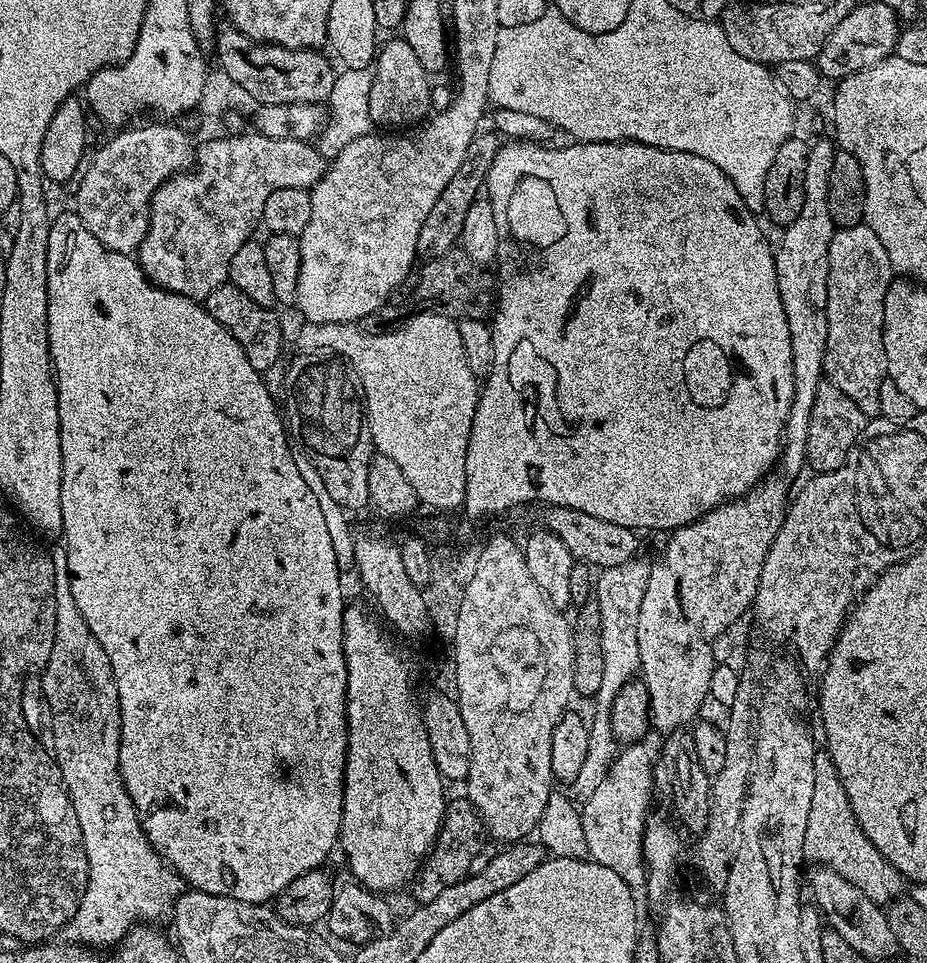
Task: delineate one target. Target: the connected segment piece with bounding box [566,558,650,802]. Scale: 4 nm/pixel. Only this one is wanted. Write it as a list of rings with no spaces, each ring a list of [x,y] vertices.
[[[637,558],[622,562],[622,566],[603,569],[594,580],[594,598],[598,602],[598,610],[602,610],[602,686],[598,686],[594,700],[604,708],[597,710],[596,717],[591,717],[586,759],[578,778],[574,778],[574,782],[566,788],[567,795],[577,802],[588,800],[590,794],[594,794],[598,786],[602,786],[606,774],[610,774],[610,766],[614,766],[616,761],[618,741],[612,732],[609,709],[618,692],[640,671],[638,614],[642,610],[642,594],[646,594],[646,582],[649,578],[649,561]]]

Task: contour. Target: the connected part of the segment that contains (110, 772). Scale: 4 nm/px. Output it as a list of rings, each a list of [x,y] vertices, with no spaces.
[[[60,554],[54,560],[54,650],[42,669],[42,687],[47,715],[52,720],[52,744],[50,751],[64,779],[74,814],[78,814],[78,826],[82,826],[82,842],[86,846],[88,863],[88,885],[76,916],[71,922],[71,931],[76,931],[75,939],[85,946],[96,944],[115,945],[135,924],[160,922],[171,913],[182,891],[182,881],[177,872],[156,851],[142,830],[134,802],[122,782],[118,766],[118,746],[120,745],[120,695],[114,682],[114,670],[106,650],[90,634],[82,610],[74,606],[74,594],[70,590],[68,558]]]

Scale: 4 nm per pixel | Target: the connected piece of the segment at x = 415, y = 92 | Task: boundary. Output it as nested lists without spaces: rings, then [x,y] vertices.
[[[411,39],[388,40],[385,44],[383,41],[374,57],[374,71],[373,85],[370,86],[373,125],[380,127],[381,124],[384,130],[404,130],[407,124],[419,125],[429,115],[428,107],[432,104],[432,88],[428,85],[430,72],[415,53]]]

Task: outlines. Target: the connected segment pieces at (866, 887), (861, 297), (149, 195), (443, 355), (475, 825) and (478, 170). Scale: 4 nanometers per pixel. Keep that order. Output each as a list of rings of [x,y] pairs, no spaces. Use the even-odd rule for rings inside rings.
[[[827,750],[817,751],[814,758],[814,795],[810,801],[810,818],[806,818],[806,838],[804,839],[804,854],[809,861],[834,870],[846,878],[846,882],[854,882],[866,898],[877,902],[891,902],[901,895],[906,888],[904,875],[878,852],[878,846],[866,838],[862,826],[858,826],[858,818],[854,818],[854,810],[850,806],[850,798],[846,798],[846,786],[842,786],[842,778],[834,768],[834,762]]]
[[[868,224],[849,228],[836,228],[830,242],[828,255],[830,270],[826,282],[826,354],[824,355],[824,376],[826,380],[842,390],[868,418],[880,416],[878,390],[886,378],[886,354],[884,353],[884,299],[890,282],[894,279],[894,269],[886,246],[878,242],[878,234],[870,230]]]
[[[164,123],[168,124],[148,124],[138,128],[132,128],[133,126],[130,126],[113,133],[113,137],[97,150],[93,158],[91,155],[89,164],[83,169],[83,172],[79,177],[79,180],[81,180],[76,190],[76,205],[74,205],[74,211],[77,216],[82,218],[83,225],[90,230],[90,234],[92,234],[94,238],[98,238],[98,240],[102,242],[107,249],[114,250],[115,253],[126,253],[128,255],[133,255],[139,249],[149,226],[149,207],[152,204],[153,194],[157,192],[158,186],[164,184],[165,181],[170,179],[170,177],[176,176],[177,173],[187,171],[195,161],[194,143],[192,144],[191,140],[188,138],[189,133],[179,125],[176,127],[170,125],[173,123]]]
[[[421,311],[420,316],[405,322],[401,328],[385,330],[379,334],[375,332],[365,332],[356,324],[309,324],[304,327],[304,345],[308,350],[327,350],[351,364],[352,369],[360,375],[360,384],[364,387],[363,410],[366,413],[366,431],[372,436],[372,447],[379,455],[390,458],[398,470],[402,470],[402,475],[406,477],[406,482],[414,486],[414,494],[421,505],[429,504],[432,508],[456,508],[463,505],[466,498],[466,446],[470,442],[470,426],[474,422],[476,404],[480,400],[478,391],[478,377],[470,370],[470,365],[466,363],[466,350],[462,350],[462,334],[460,333],[457,321],[451,320],[449,316],[444,316],[440,312]]]
[[[466,798],[449,799],[444,809],[444,824],[440,828],[440,833],[436,835],[431,852],[420,865],[420,871],[415,877],[417,896],[415,899],[425,904],[430,902],[430,898],[438,898],[442,890],[454,886],[454,882],[462,882],[462,878],[466,878],[481,859],[480,851],[484,848],[484,840],[486,841],[484,820],[476,813],[476,807]]]
[[[481,131],[473,140],[472,153],[462,162],[462,166],[458,166],[458,174],[450,178],[446,190],[442,190],[438,202],[434,202],[434,210],[430,210],[426,222],[422,222],[422,230],[418,234],[416,247],[416,255],[421,261],[427,262],[438,258],[442,254],[453,251],[460,244],[462,222],[466,219],[466,210],[470,210],[472,203],[481,195],[492,160],[496,157],[496,151],[499,150],[501,143],[501,137],[498,138],[494,133],[484,131]]]

